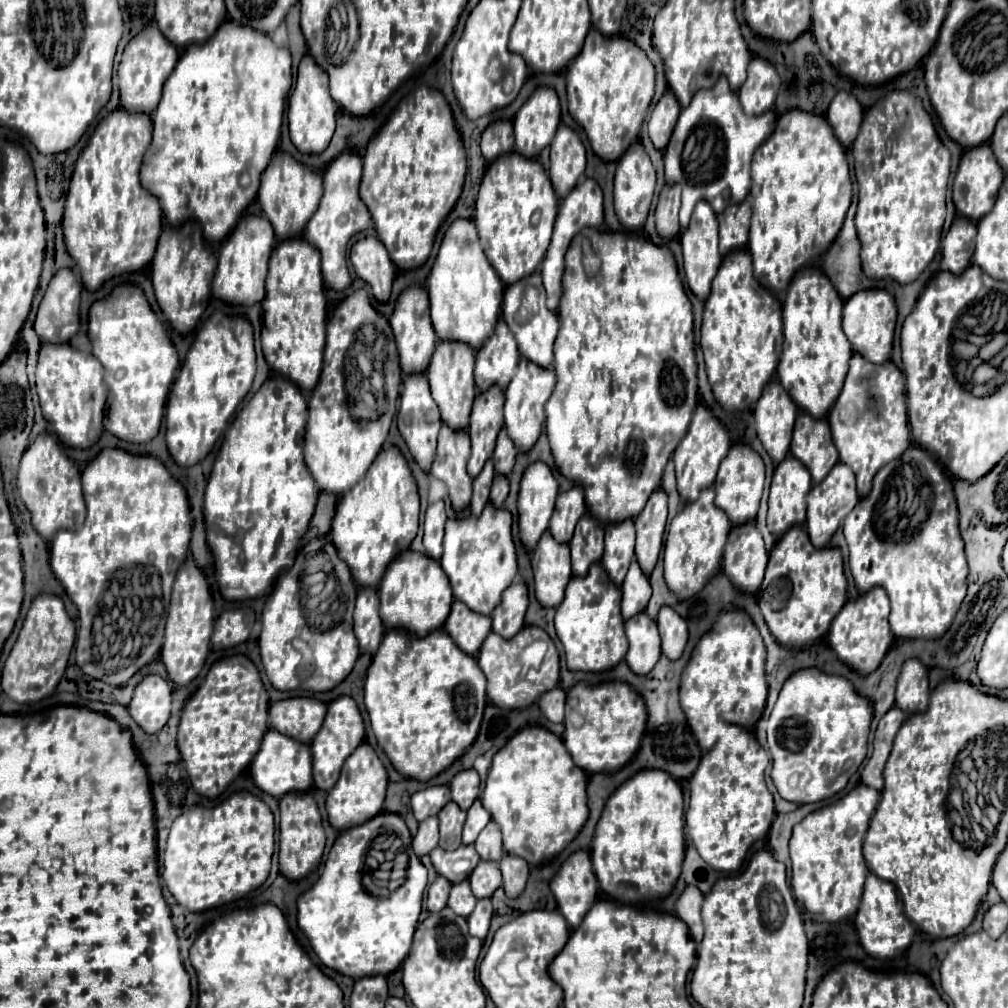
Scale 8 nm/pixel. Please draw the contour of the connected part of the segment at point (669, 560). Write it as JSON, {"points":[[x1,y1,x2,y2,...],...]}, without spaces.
{"points":[[713,487,701,489,697,501,683,503,669,525,663,553,665,581,679,601,699,593,707,579,721,567,721,553,727,541,727,533,731,529,731,521,727,513,713,503,713,499,715,499]]}

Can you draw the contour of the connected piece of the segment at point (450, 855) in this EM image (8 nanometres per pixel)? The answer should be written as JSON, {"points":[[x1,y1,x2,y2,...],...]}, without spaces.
{"points":[[459,845,455,851,445,851,441,847,435,847,429,853,429,857,433,861,435,871,447,877,451,883,467,879,479,861,479,855,473,845]]}

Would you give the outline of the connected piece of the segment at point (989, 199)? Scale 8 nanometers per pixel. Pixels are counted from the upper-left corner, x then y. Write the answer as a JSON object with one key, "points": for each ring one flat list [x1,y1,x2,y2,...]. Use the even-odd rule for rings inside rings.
{"points":[[981,143,977,147,967,149,959,161,959,169,953,179,953,203,957,207,957,213,961,213,963,217,969,217,971,221,979,221,993,207,993,201,997,199,997,189,1001,187,1003,177,1005,173,997,165,997,159,989,143]]}

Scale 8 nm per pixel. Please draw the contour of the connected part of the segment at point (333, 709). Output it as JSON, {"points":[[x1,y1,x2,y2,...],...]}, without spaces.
{"points":[[341,695,335,701,331,701,329,707,327,707,325,721,311,741,313,783,315,783,317,789,329,791,337,783,337,777,339,777,339,771,341,771,345,759,363,741,363,737,365,737,365,727,363,727,363,719,361,719,361,713,359,713,355,701,349,695]]}

